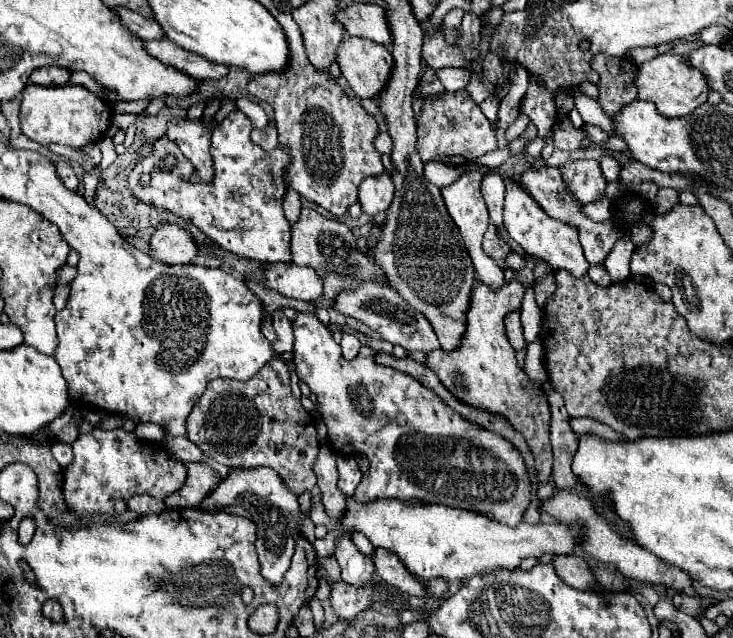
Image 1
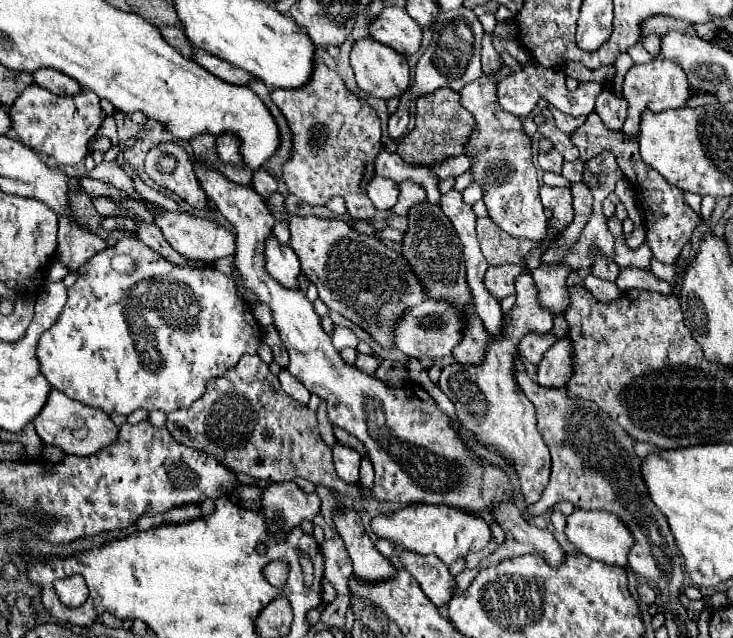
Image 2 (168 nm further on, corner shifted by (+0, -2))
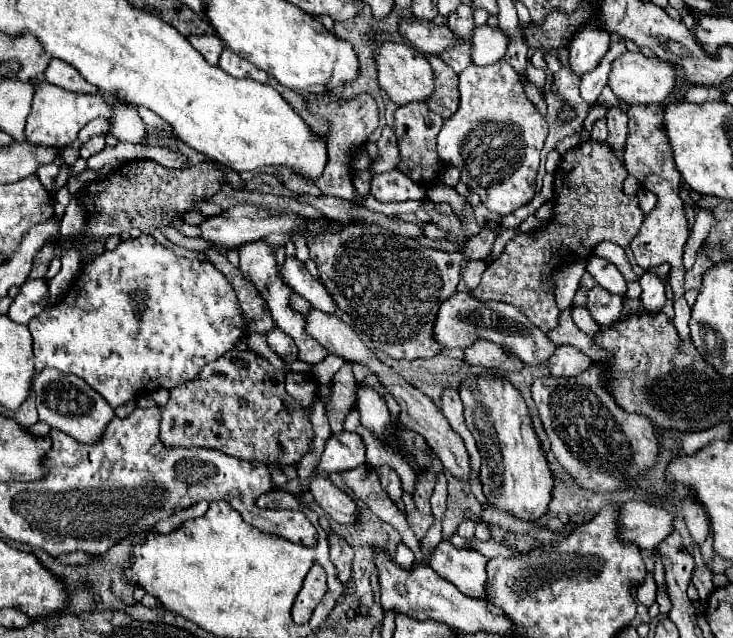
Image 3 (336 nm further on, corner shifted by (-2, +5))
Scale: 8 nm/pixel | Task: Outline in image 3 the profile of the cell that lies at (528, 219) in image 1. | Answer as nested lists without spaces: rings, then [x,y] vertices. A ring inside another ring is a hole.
[[[504,59],[486,67],[470,65],[458,79],[458,111],[444,121],[438,135],[438,155],[444,163],[460,169],[460,181],[476,191],[490,211],[508,215],[534,197],[534,179],[548,123],[528,101],[516,71]]]

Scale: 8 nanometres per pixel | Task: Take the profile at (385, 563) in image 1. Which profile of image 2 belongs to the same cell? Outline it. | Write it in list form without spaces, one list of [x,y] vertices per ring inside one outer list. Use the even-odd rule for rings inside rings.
[[[404,550],[398,554],[398,560],[402,568],[418,580],[422,592],[434,606],[440,608],[450,602],[454,578],[438,558],[420,558],[418,554]]]

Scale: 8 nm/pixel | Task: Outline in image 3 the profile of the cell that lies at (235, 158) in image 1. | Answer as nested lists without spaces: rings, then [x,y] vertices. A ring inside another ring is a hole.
[[[288,257],[286,263],[282,265],[282,279],[286,281],[286,285],[300,293],[314,309],[320,309],[324,313],[334,313],[334,301],[332,295],[326,291],[326,287],[314,279],[302,261],[298,261],[296,257]]]

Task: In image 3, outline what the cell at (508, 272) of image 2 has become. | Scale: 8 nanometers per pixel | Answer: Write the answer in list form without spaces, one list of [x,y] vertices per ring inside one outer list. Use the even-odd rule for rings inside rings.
[[[588,139],[576,145],[574,149],[566,151],[558,163],[558,169],[554,171],[554,211],[550,225],[534,229],[530,233],[520,233],[514,239],[510,239],[504,247],[504,253],[488,263],[480,287],[472,291],[474,297],[478,301],[506,301],[518,307],[522,313],[526,313],[526,317],[532,319],[532,323],[540,327],[544,333],[552,331],[558,325],[560,315],[554,299],[552,273],[574,261],[588,259],[600,241],[612,241],[620,247],[628,247],[644,221],[644,211],[638,205],[638,197],[636,195],[628,197],[622,191],[626,177],[628,177],[626,167],[618,161],[614,151],[606,143]]]

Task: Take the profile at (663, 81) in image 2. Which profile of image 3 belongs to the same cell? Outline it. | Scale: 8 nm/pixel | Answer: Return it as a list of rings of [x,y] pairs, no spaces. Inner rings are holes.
[[[626,51],[618,59],[612,61],[612,69],[608,75],[608,87],[614,91],[616,97],[626,101],[628,105],[634,103],[662,103],[674,89],[674,67],[658,57],[650,59],[642,53]]]

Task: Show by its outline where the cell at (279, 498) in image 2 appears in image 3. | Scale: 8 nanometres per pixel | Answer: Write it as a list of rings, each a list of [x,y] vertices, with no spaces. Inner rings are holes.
[[[316,477],[310,483],[310,491],[316,499],[316,503],[336,521],[342,525],[354,525],[358,521],[358,505],[344,493],[340,491],[330,479]]]

